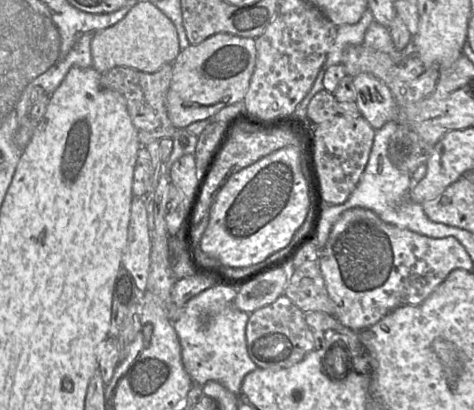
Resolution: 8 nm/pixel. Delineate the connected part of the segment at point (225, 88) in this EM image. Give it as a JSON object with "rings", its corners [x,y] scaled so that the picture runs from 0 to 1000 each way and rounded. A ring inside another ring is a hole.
{"rings":[[[481,80],[451,83],[416,110],[380,124],[350,232],[363,302],[392,315],[407,298],[447,288],[468,263],[513,249],[540,151],[540,100]]]}

